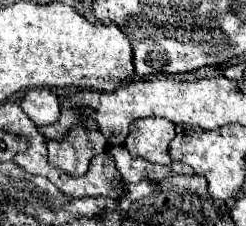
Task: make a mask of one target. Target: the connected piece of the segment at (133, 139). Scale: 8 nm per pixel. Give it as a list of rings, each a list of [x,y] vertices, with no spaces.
[[[140,118],[134,120],[134,124],[130,126],[124,146],[130,150],[132,156],[142,156],[158,164],[172,164],[168,146],[174,136],[176,136],[174,122],[168,122],[166,128],[160,120]]]

